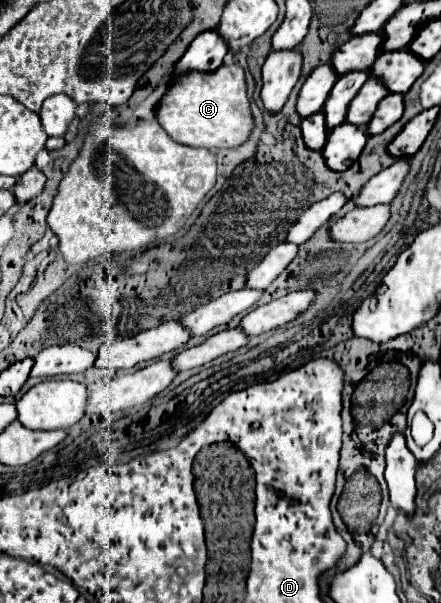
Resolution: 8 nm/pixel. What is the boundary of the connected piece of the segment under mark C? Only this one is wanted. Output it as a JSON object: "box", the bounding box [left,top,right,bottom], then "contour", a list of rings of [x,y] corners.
{"box":[155,64,255,152],"contour":[[[223,64],[215,72],[189,72],[187,76],[181,76],[177,84],[167,88],[155,114],[163,130],[175,142],[213,152],[243,146],[255,128],[251,102],[247,98],[245,72],[237,64]]]}

